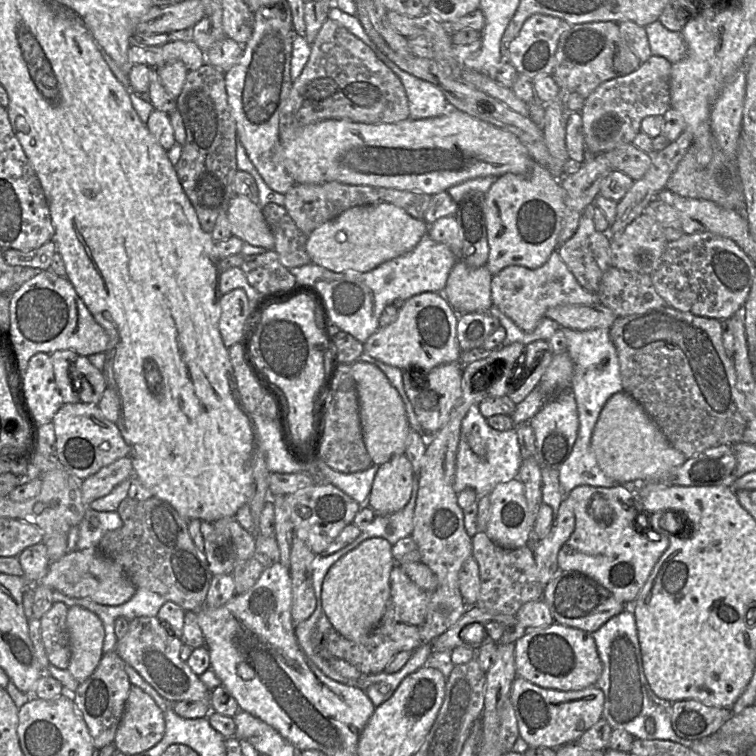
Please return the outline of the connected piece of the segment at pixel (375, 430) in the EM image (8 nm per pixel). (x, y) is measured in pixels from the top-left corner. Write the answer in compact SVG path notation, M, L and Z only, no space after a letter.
M355 361L351 364L351 373L356 384L363 439L373 464L381 465L394 455L404 454L411 427L399 392L373 364Z

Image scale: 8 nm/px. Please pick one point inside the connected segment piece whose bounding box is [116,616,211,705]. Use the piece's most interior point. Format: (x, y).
(147, 646)

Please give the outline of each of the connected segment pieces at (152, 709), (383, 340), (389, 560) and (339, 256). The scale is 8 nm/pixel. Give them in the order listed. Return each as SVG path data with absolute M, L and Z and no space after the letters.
M132 685L114 738L116 752L134 755L154 747L164 736L165 717L154 699Z
M425 292L415 295L404 302L398 310L397 319L386 327L379 329L363 344L363 350L372 358L401 370L415 370L425 373L448 363L460 363L461 350L458 345L456 328L458 313L441 293Z
M370 538L345 554L328 570L322 584L322 611L345 638L361 643L384 614L390 597L390 572L395 566L392 544Z
M390 203L354 206L314 229L306 239L311 263L335 273L369 272L380 264L411 251L427 233L423 219L410 216Z

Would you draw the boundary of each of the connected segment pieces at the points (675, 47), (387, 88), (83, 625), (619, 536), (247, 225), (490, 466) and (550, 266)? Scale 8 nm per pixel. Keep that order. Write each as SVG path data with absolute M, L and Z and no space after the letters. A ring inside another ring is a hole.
M659 20L645 27L651 54L661 56L671 64L680 61L686 55L686 44L681 32L666 29Z
M328 18L311 43L311 53L301 74L292 82L289 95L279 116L279 138L281 142L290 141L302 127L328 119L383 124L396 123L409 117L408 99L398 76L379 60L374 51L363 41L340 23Z
M77 605L68 607L66 623L71 649L67 669L81 683L94 672L103 656L104 627L95 613Z
M617 485L611 488L577 486L568 493L566 500L573 508L575 528L558 552L558 569L577 571L587 575L610 591L618 601L626 604L628 609L646 583L655 563L667 549L668 535L651 529L652 515L648 515L647 518L642 514L644 509L633 486Z
M235 195L227 209L232 236L252 246L274 249L274 236L262 209L245 196Z
M478 405L470 407L461 423L453 483L455 493L459 494L462 490L471 488L475 491L477 500L479 497L489 496L499 483L517 479L521 462L522 458L515 429L509 431L494 430L481 415ZM473 426L478 426L479 434L485 443L485 456L475 454L467 442L467 434L472 431Z
M557 250L537 269L508 266L492 276L492 305L510 318L522 331L533 331L546 311L559 305L591 305L600 303L596 293L586 291L561 260Z

